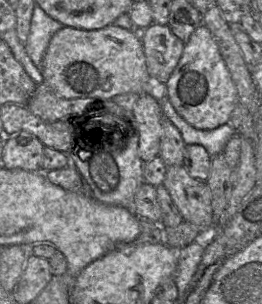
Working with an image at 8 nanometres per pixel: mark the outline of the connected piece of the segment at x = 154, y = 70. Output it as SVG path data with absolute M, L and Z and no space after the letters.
M153 23L141 31L146 65L154 86L165 87L182 56L183 43L168 25Z

